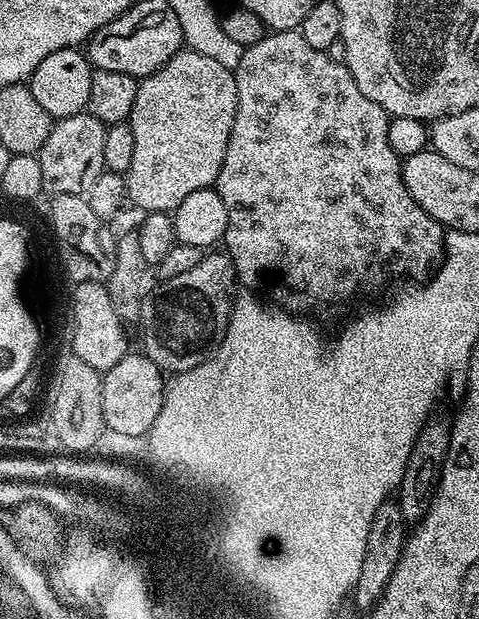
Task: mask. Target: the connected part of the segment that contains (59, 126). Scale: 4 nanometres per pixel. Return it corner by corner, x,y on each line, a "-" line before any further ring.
88,113
63,117
54,122
37,155
39,165
43,165
43,192
46,196
85,195
89,192
91,185
95,185
98,177
106,171
103,161
106,126
99,117

